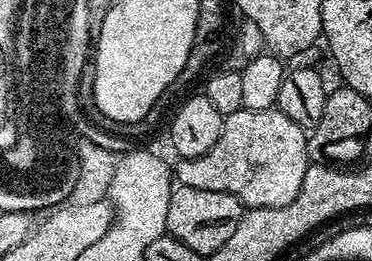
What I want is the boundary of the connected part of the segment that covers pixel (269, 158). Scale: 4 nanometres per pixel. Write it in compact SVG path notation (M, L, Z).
M279 109L246 110L224 115L215 148L203 156L182 158L175 166L175 178L187 188L227 192L250 210L279 208L299 196L299 188L311 164L306 127L295 124Z

